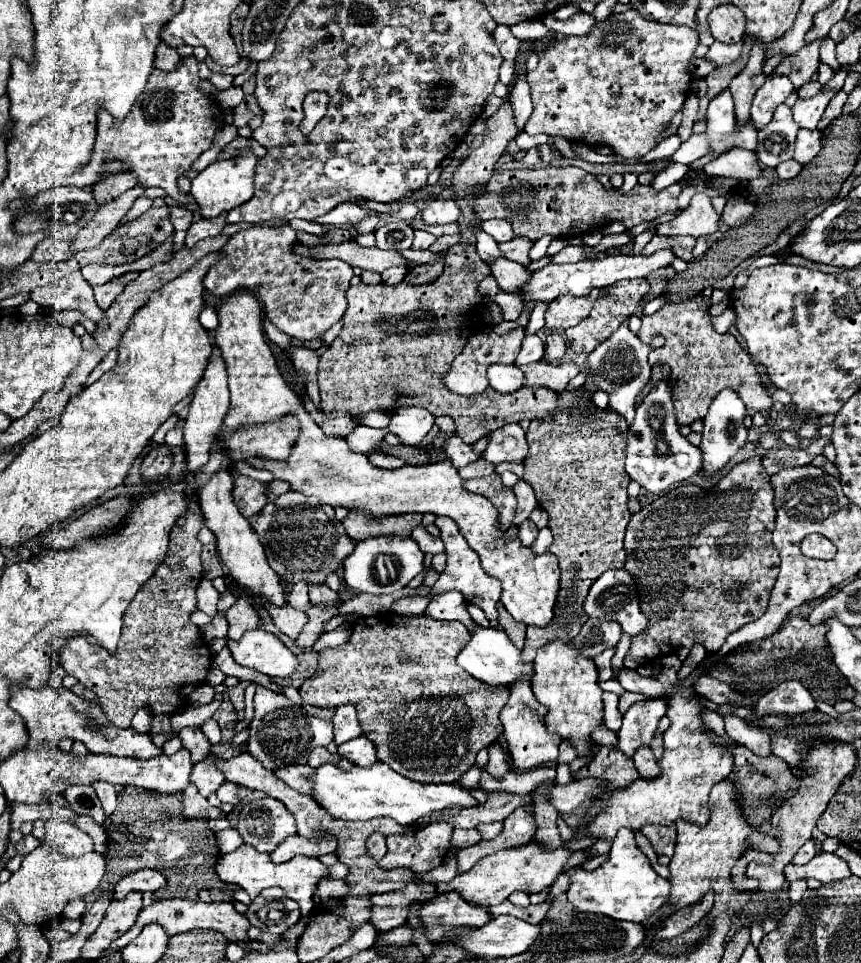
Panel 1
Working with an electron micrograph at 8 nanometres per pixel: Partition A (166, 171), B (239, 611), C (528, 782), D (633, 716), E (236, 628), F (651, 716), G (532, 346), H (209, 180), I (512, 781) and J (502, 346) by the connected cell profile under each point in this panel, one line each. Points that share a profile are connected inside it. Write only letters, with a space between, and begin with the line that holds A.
A
B E
C I
D F
G
H
J

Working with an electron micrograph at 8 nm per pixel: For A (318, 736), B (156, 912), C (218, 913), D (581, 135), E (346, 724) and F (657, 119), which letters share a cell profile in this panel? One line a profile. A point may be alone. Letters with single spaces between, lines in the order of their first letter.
A
B C
D F
E

